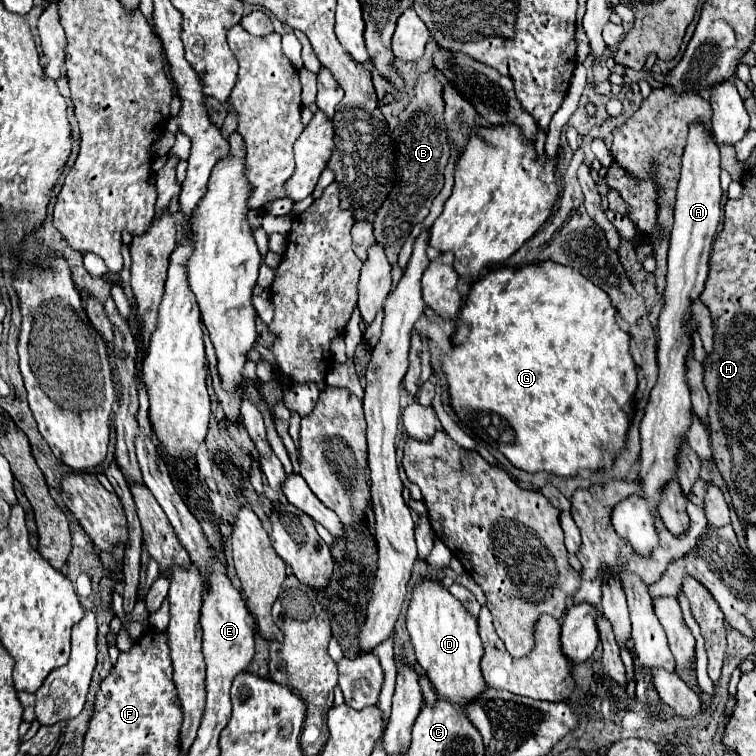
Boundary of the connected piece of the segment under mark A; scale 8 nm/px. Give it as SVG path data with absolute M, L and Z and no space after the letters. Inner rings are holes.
M690 122L686 148L682 154L682 176L676 190L674 204L674 226L670 236L668 250L668 286L664 292L664 310L660 314L658 330L658 382L650 392L650 402L646 406L646 414L640 422L642 436L642 452L640 452L640 484L644 490L644 498L630 496L614 508L612 526L616 532L628 540L634 550L642 556L648 556L656 546L656 530L652 520L652 510L658 508L658 500L662 496L664 484L676 476L676 456L682 438L686 436L692 404L690 404L690 388L686 384L686 354L688 354L688 336L686 322L690 322L690 304L692 298L698 298L704 290L704 282L708 278L708 262L712 252L712 242L718 232L720 216L722 216L722 188L720 188L720 152L718 144L712 138L710 130L704 122Z

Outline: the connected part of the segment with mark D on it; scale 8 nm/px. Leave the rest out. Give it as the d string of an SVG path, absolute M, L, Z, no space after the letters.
M420 576L416 580L406 612L406 628L416 652L416 662L440 696L464 708L466 702L476 700L484 692L486 682L482 680L480 672L484 650L478 636L478 622L472 618L472 614L468 614L468 610L464 610L458 598L448 594L448 588L444 588L442 582L428 576Z

